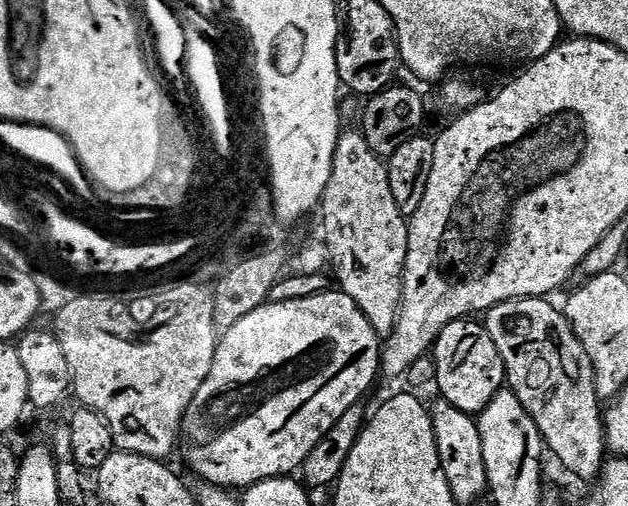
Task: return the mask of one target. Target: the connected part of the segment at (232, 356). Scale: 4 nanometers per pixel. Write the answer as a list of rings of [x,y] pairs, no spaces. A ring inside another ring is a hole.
[[[328,290],[317,296],[283,301],[278,304],[270,302],[261,304],[255,310],[251,310],[251,314],[247,314],[247,318],[239,318],[239,322],[235,322],[235,326],[224,329],[223,335],[218,339],[211,374],[207,374],[203,386],[199,386],[199,394],[195,394],[191,406],[185,411],[179,437],[179,456],[185,459],[186,466],[197,475],[198,481],[230,490],[244,490],[253,484],[270,480],[276,476],[292,477],[300,469],[307,454],[311,454],[311,450],[315,450],[315,446],[319,446],[323,434],[327,434],[331,430],[331,426],[335,426],[335,422],[339,422],[339,418],[343,418],[343,414],[347,414],[347,410],[351,410],[351,406],[360,404],[366,399],[365,391],[376,380],[379,380],[382,347],[382,338],[372,328],[371,322],[364,316],[363,310],[347,293],[340,290]]]

